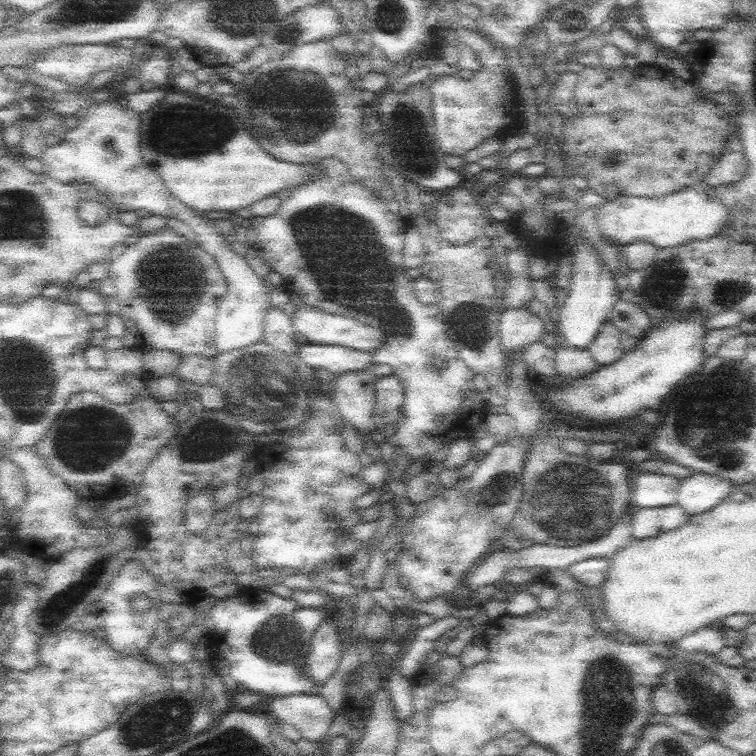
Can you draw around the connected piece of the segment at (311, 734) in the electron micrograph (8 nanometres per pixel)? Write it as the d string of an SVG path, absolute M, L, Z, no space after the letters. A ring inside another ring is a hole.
M321 694L278 697L271 702L270 719L293 724L305 740L322 741L334 720L334 710Z

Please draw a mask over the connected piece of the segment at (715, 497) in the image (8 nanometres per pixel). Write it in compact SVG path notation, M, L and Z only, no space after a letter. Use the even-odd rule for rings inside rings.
M700 473L688 478L682 476L677 503L688 517L708 513L732 492L732 487L732 482L716 474Z

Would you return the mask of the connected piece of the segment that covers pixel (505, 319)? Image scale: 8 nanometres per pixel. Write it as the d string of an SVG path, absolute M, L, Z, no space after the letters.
M523 307L502 313L499 332L502 350L510 360L516 350L524 350L542 339L546 330L538 315Z

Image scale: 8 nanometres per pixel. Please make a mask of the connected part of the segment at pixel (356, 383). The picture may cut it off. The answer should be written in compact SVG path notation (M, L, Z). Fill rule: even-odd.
M374 367L359 372L348 372L337 377L332 399L344 420L356 426L358 433L370 438L377 432L372 420L376 405L377 376Z

